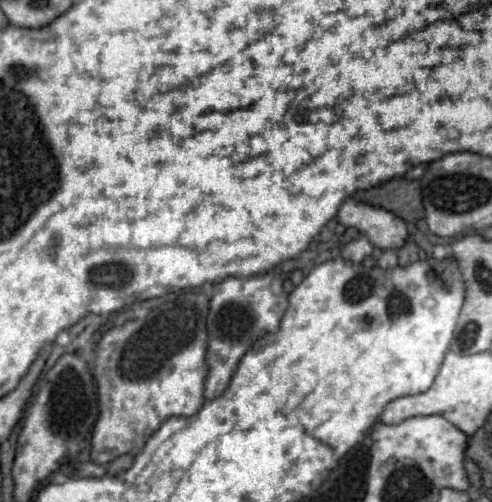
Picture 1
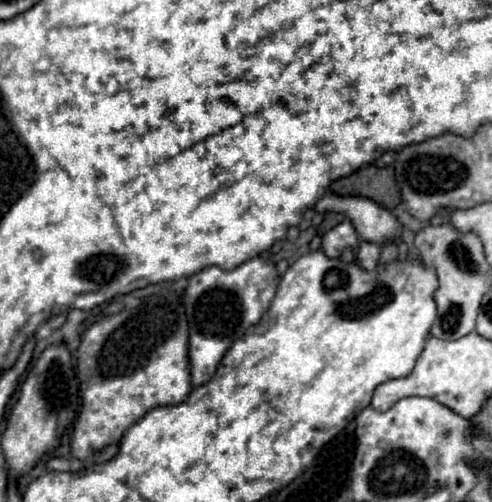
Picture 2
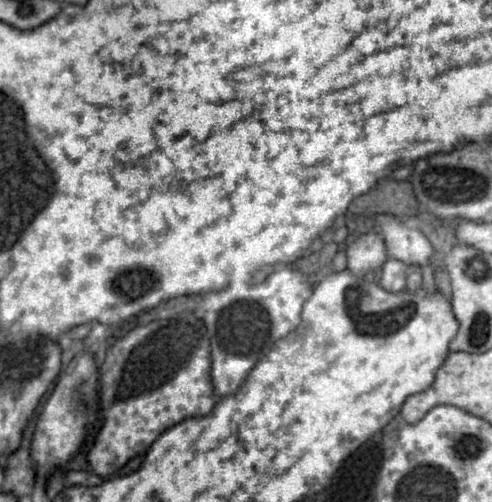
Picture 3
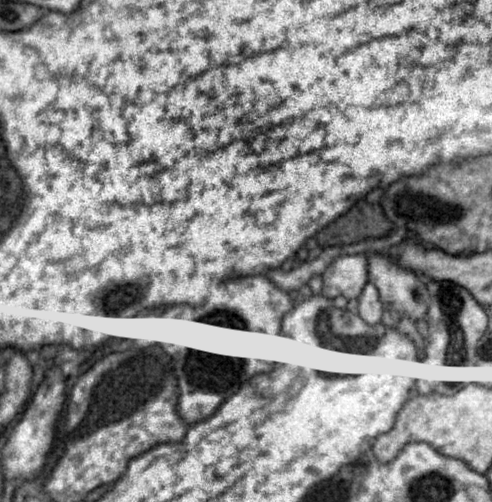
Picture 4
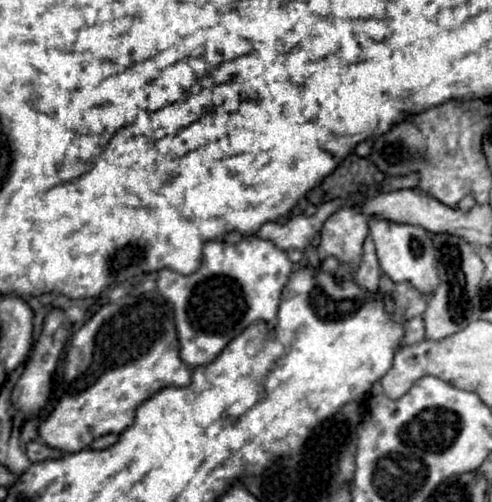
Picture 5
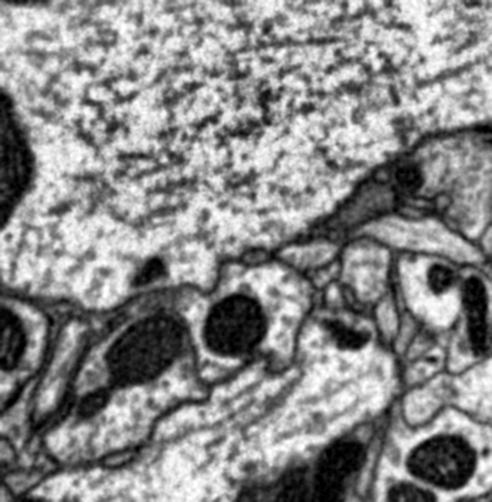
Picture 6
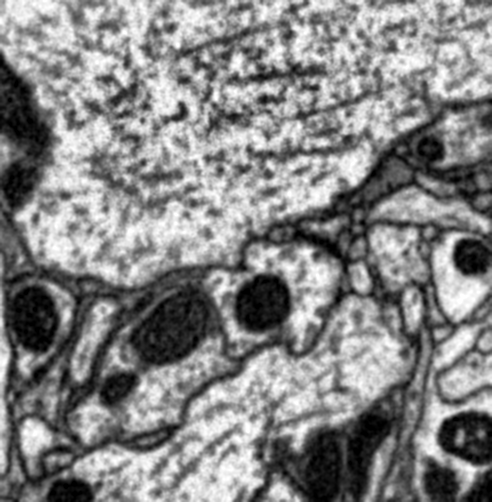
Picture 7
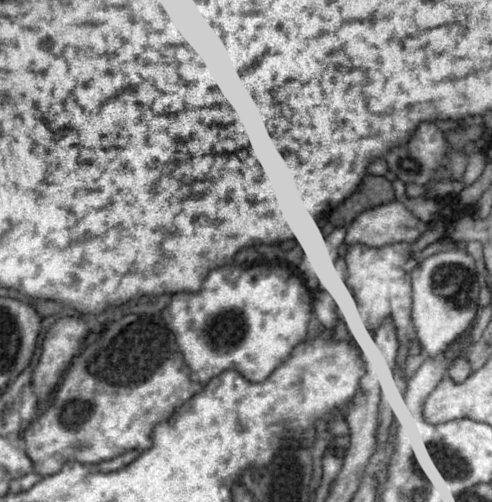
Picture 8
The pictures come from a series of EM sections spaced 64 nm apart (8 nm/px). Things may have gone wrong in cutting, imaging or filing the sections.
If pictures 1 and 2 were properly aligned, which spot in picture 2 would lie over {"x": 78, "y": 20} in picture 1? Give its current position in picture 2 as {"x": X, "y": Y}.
{"x": 52, "y": 15}

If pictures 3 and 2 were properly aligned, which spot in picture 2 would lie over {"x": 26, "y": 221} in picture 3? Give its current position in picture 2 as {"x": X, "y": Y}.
{"x": 1, "y": 206}

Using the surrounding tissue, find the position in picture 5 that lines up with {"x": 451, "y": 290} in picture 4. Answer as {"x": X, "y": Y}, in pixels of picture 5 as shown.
{"x": 448, "y": 237}

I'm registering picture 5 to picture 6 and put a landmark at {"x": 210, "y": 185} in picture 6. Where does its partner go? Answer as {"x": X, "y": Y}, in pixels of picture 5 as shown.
{"x": 186, "y": 166}

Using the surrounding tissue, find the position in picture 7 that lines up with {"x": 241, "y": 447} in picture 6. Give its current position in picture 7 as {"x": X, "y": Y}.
{"x": 271, "y": 425}

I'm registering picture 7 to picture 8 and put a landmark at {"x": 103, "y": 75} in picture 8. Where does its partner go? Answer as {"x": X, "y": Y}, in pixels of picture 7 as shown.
{"x": 138, "y": 49}

